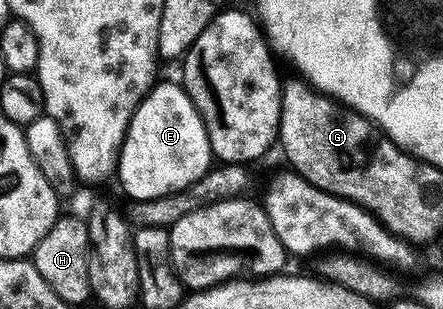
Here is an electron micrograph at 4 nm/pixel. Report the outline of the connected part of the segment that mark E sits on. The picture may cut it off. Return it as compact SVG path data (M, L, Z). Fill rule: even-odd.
M178 82L155 83L150 93L138 103L138 108L132 114L130 125L126 128L126 139L123 140L118 153L116 180L122 183L123 190L128 194L127 197L130 200L152 200L168 196L192 186L192 182L199 180L205 172L210 171L211 167L212 153L206 127L186 89Z

